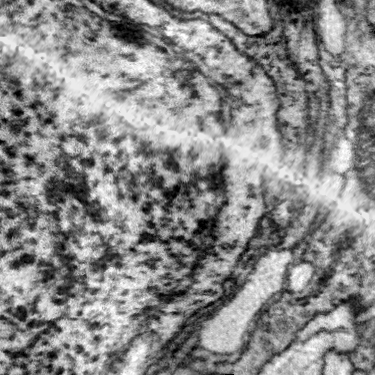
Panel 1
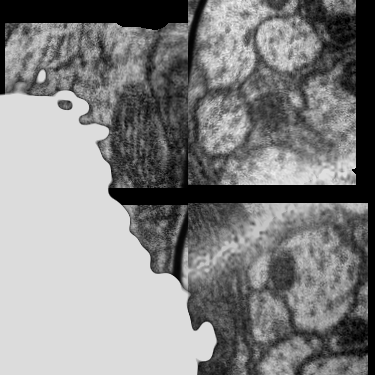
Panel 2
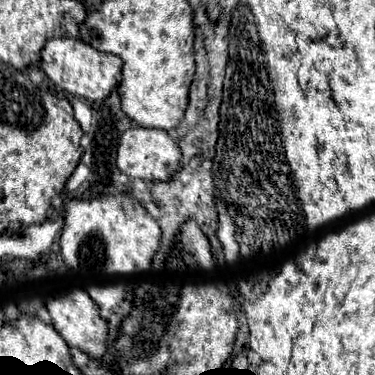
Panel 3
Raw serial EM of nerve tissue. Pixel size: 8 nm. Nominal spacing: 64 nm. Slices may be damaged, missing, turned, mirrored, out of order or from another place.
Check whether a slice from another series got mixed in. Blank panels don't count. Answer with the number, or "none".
1

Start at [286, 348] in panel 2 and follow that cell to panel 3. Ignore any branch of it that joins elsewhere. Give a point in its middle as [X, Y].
[81, 325]

